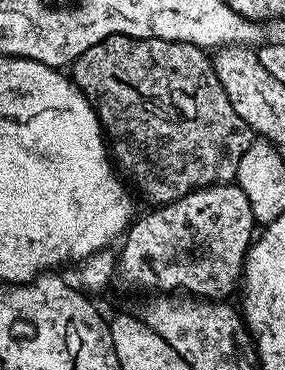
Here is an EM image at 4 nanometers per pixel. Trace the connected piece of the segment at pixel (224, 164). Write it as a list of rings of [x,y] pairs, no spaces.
[[[111,36],[98,42],[98,46],[90,46],[86,54],[79,56],[70,65],[70,79],[73,84],[79,86],[80,93],[90,101],[97,118],[100,119],[100,127],[104,129],[106,143],[115,167],[129,181],[132,179],[153,200],[151,202],[153,205],[169,204],[194,190],[208,188],[211,184],[235,181],[238,162],[242,162],[242,154],[246,154],[248,147],[254,143],[252,129],[246,126],[246,122],[242,122],[242,118],[238,118],[238,114],[234,114],[234,106],[230,106],[230,98],[226,98],[226,90],[222,90],[222,82],[218,78],[215,63],[210,59],[209,53],[203,48],[195,48],[193,44],[183,44],[173,40],[139,40],[129,36]]]

